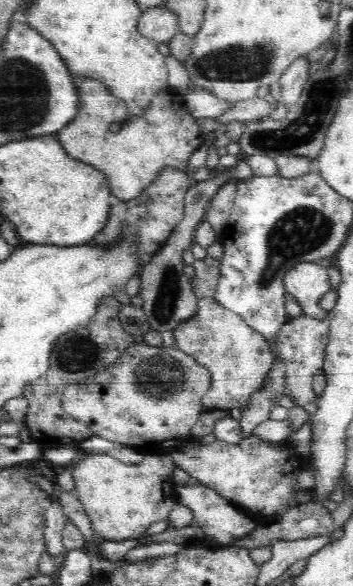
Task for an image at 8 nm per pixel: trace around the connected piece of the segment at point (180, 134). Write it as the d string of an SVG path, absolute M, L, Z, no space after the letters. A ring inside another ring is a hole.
M75 77L73 81L77 85L75 88L77 88L79 101L81 101L79 115L65 129L61 129L61 133L57 132L59 141L71 157L75 157L83 163L89 163L93 168L97 168L107 175L109 189L111 189L115 201L127 201L139 197L159 177L159 173L165 167L174 167L177 171L184 171L192 154L202 146L203 136L195 122L196 118L183 111L182 103L176 95L161 91L157 97L151 99L149 109L141 118L131 117L126 103L115 97L109 88L101 85L99 81L85 79L85 77Z

